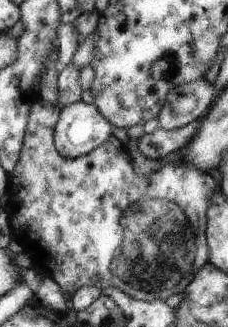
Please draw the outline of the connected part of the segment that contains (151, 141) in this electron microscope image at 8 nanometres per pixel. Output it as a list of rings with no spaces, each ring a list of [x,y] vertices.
[[[205,113],[198,116],[192,123],[173,130],[165,130],[159,127],[149,134],[143,134],[137,139],[135,150],[138,149],[144,157],[156,160],[172,153],[172,151],[177,151],[194,135],[204,116]]]

